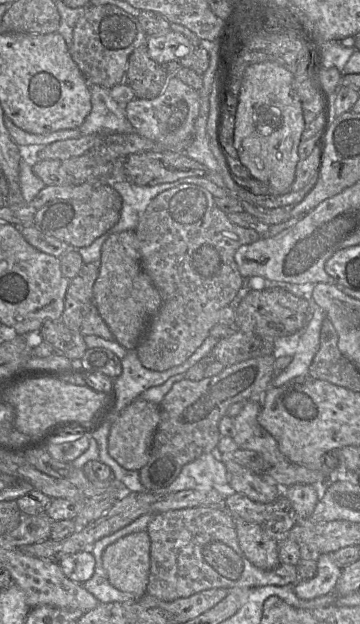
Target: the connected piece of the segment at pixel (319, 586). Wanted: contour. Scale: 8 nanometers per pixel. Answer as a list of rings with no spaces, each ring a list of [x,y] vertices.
[[[321,553],[316,564],[317,574],[314,578],[295,584],[294,591],[302,600],[312,600],[330,593],[342,574],[343,569],[334,562],[332,554]]]

